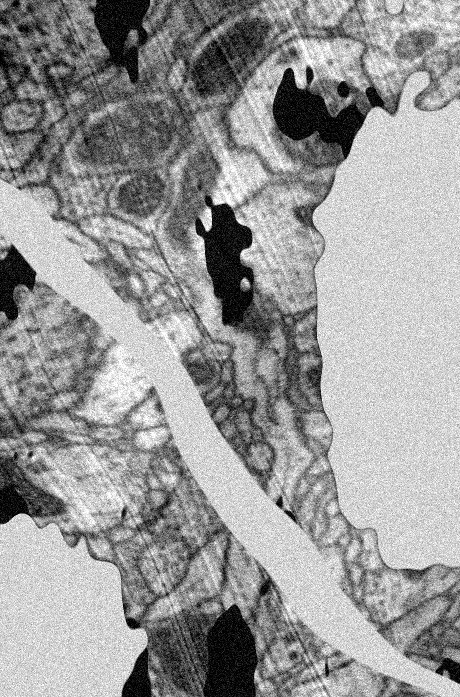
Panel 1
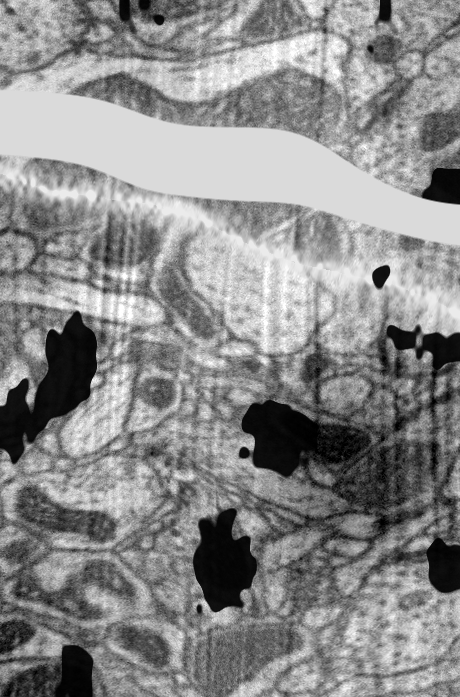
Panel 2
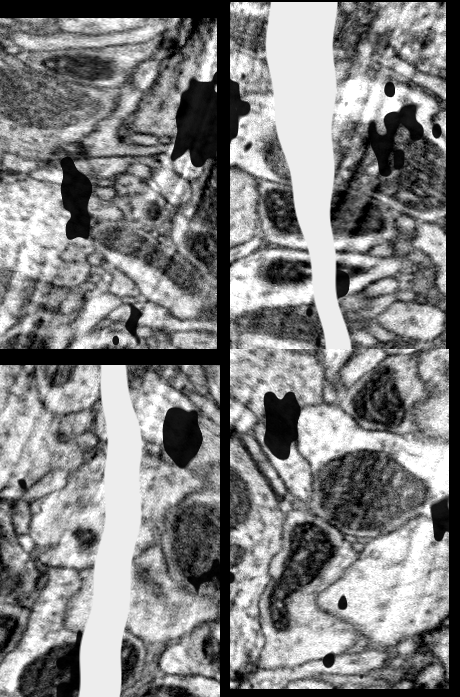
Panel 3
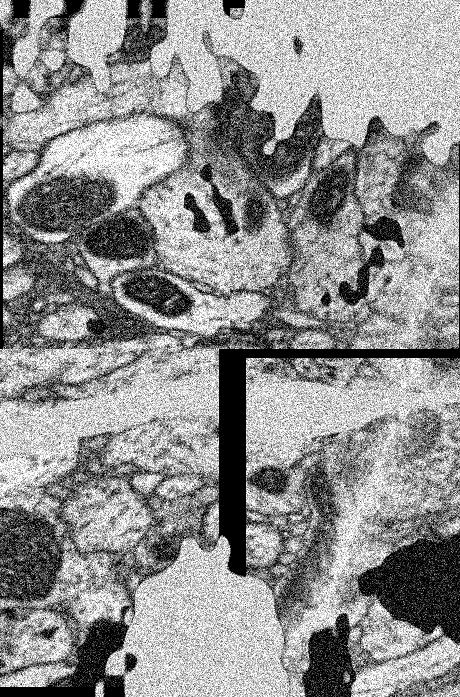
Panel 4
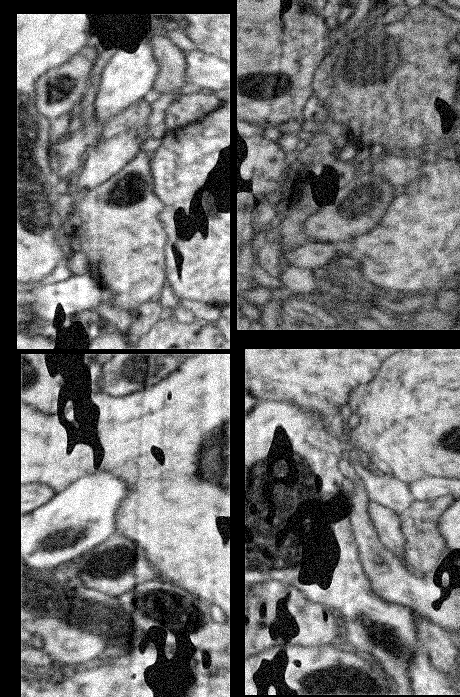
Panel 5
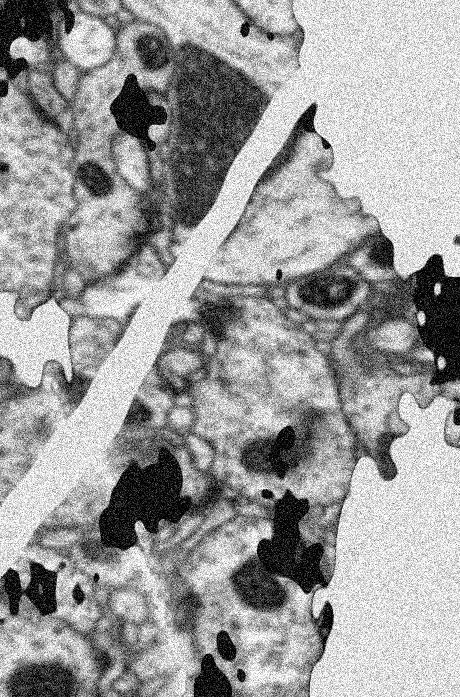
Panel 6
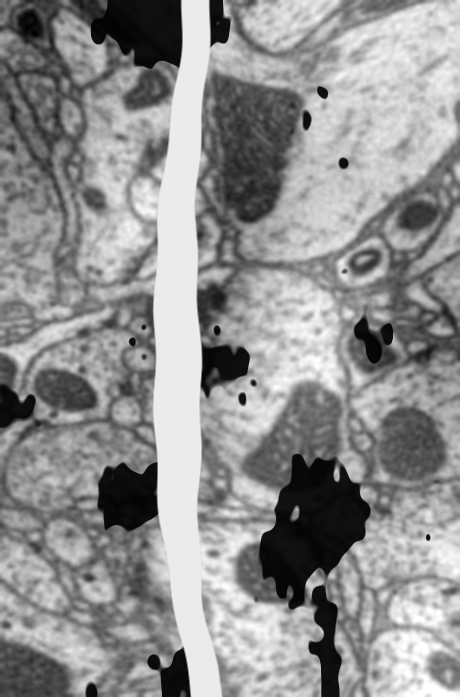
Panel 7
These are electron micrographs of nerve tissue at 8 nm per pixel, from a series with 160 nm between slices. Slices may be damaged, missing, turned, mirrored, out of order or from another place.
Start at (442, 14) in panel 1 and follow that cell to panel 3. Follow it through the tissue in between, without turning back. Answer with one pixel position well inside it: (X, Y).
(244, 358)

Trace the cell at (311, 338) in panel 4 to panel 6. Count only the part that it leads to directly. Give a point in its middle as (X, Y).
(181, 362)

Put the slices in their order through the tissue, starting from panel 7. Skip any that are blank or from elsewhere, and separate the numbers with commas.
7, 6, 5, 4, 3, 2, 1

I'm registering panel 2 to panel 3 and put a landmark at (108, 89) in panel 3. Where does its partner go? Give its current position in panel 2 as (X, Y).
(332, 466)

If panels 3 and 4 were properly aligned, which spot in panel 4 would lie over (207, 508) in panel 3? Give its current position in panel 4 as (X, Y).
(8, 518)

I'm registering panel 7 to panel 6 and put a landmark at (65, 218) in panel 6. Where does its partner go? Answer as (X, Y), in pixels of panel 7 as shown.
(70, 250)

